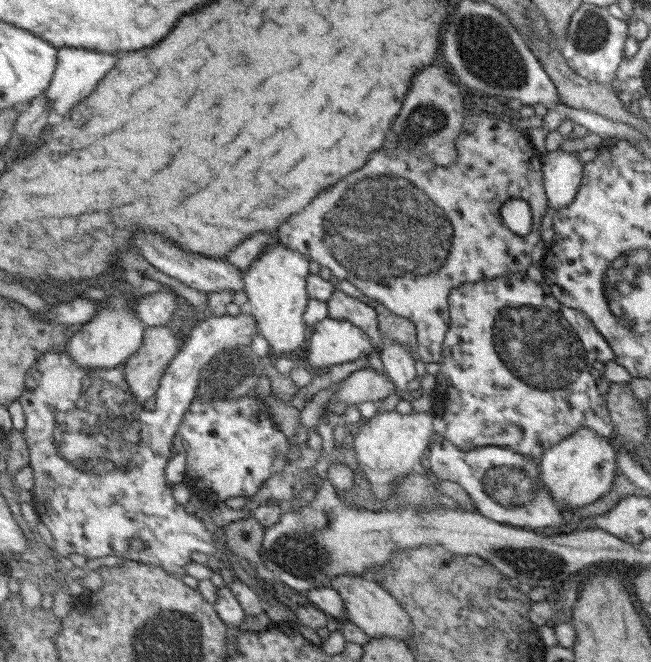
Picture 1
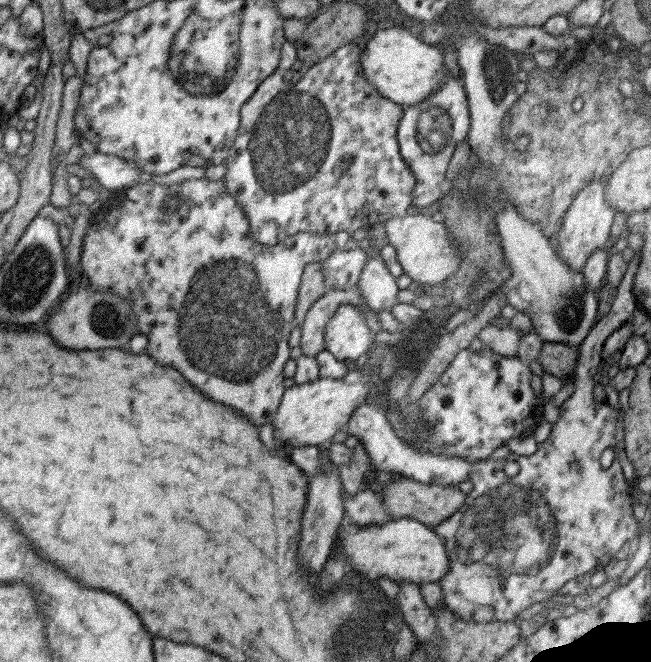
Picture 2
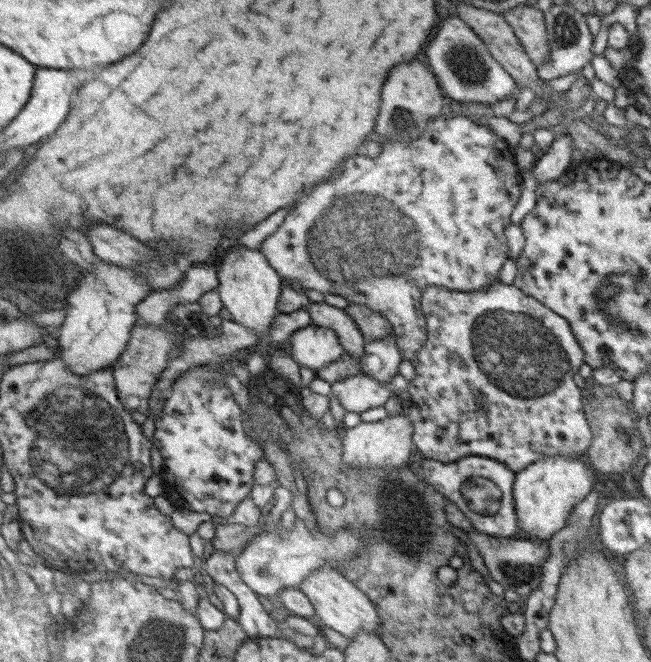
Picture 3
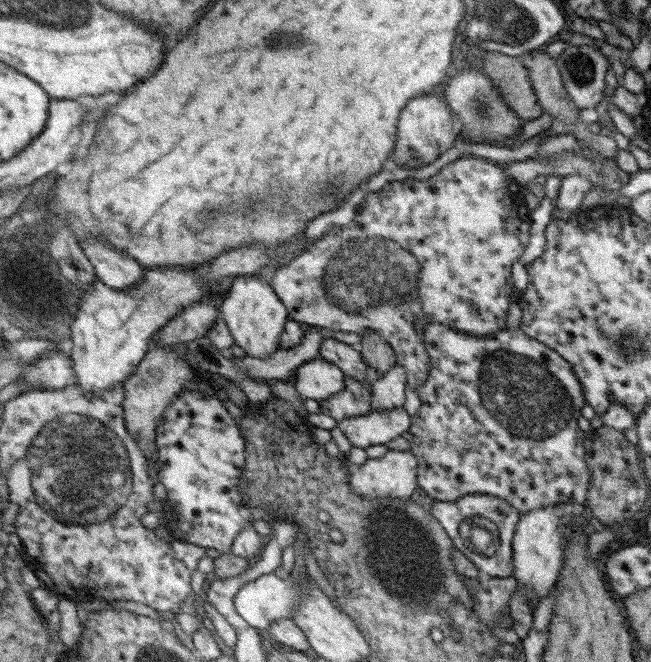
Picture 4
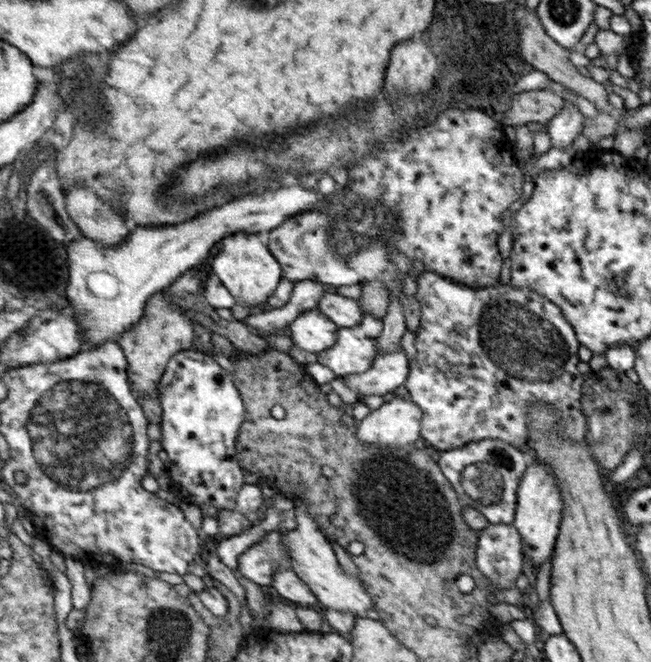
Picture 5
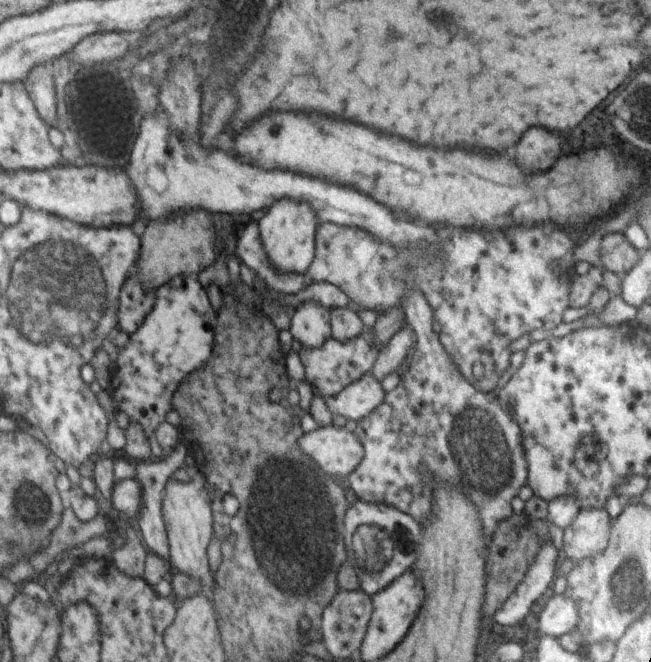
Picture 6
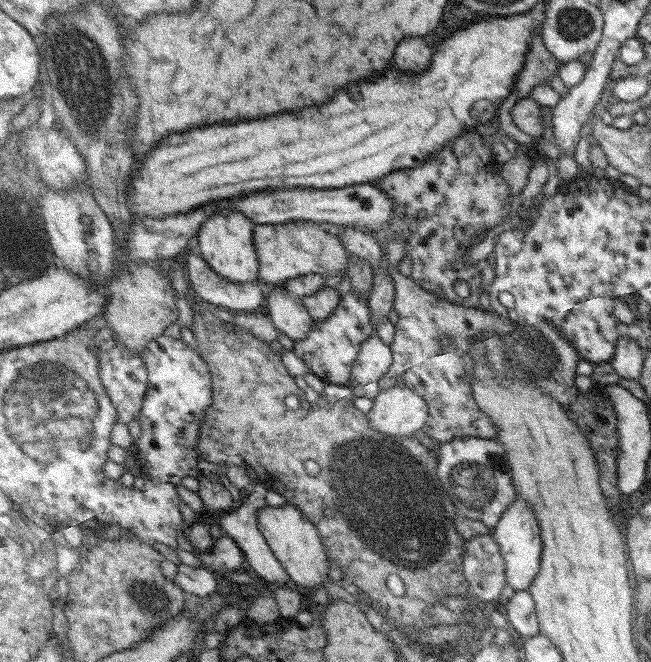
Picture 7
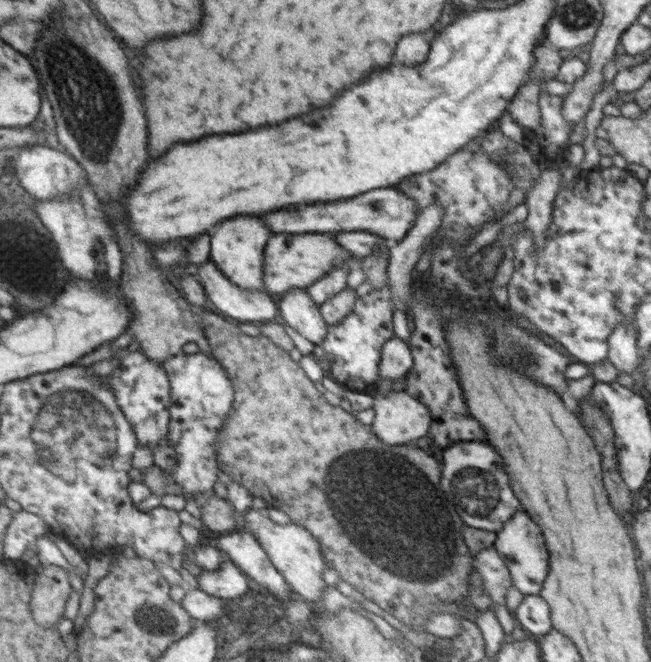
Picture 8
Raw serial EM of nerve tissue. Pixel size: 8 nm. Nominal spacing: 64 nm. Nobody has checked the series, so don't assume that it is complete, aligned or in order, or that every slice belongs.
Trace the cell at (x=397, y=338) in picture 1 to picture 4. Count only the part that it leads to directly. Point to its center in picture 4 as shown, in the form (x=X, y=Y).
(x=378, y=353)

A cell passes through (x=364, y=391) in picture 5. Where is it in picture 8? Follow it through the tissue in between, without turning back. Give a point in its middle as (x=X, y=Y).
(x=398, y=359)

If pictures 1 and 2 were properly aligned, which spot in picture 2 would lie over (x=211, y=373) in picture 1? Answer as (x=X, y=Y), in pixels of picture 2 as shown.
(x=420, y=443)

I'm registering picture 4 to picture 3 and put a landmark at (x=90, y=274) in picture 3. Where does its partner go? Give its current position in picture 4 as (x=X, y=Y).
(x=98, y=304)

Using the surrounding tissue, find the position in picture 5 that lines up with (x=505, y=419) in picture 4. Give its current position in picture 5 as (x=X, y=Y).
(x=503, y=366)

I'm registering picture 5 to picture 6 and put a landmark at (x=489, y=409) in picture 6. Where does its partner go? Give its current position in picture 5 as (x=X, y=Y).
(x=508, y=303)

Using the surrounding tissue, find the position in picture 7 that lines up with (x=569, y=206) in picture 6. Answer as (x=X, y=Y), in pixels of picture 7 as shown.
(x=466, y=101)

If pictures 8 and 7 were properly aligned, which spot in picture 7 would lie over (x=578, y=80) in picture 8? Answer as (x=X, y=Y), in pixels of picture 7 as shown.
(x=575, y=89)

